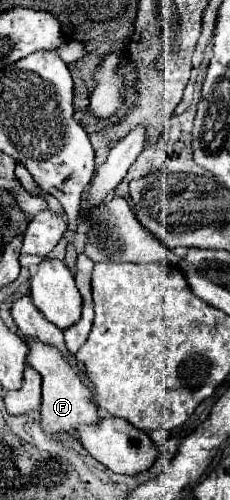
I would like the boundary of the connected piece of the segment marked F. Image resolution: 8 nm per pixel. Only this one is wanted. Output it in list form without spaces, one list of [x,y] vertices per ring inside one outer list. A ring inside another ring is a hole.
[[[36,337],[26,339],[28,355],[26,363],[32,365],[42,377],[42,427],[46,433],[70,433],[80,423],[96,423],[96,405],[90,387],[82,381],[78,371],[54,349],[54,345],[44,345]]]

